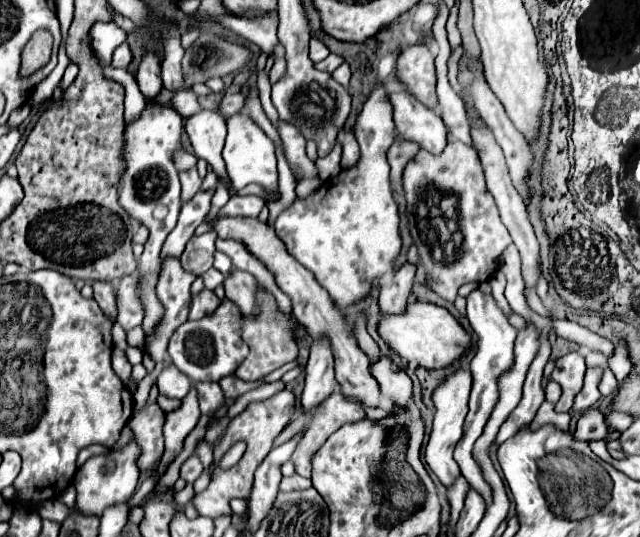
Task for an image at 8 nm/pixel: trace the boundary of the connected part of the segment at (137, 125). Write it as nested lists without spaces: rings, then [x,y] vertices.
[[[147,103],[139,117],[125,125],[125,143],[121,151],[121,159],[125,169],[119,177],[119,203],[129,213],[131,219],[137,219],[141,225],[149,229],[149,239],[145,243],[145,251],[141,255],[139,277],[143,281],[143,303],[147,307],[147,319],[143,321],[145,333],[151,333],[159,315],[163,315],[163,307],[155,295],[155,283],[159,273],[159,251],[169,231],[177,223],[177,215],[181,209],[181,183],[179,171],[173,163],[175,151],[183,149],[183,119],[171,109],[157,103]]]

